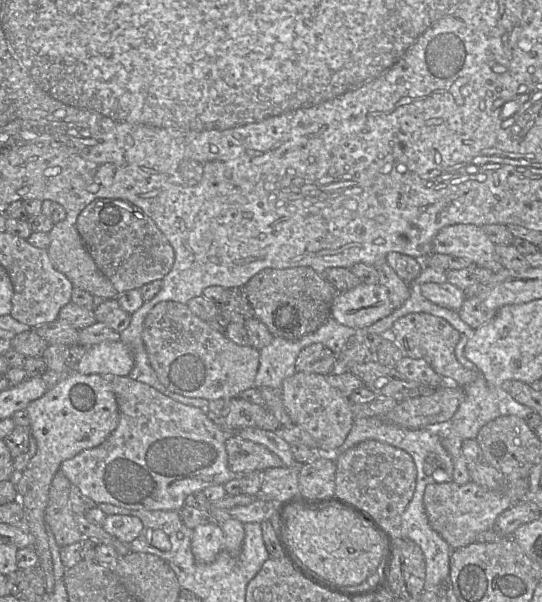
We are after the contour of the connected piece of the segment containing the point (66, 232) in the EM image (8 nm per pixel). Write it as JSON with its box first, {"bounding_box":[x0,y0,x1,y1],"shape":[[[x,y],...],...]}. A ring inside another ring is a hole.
{"bounding_box":[46,218,118,300],"shape":[[[65,218],[63,221],[54,224],[48,235],[50,236],[50,245],[46,250],[52,265],[56,270],[63,273],[74,287],[81,288],[92,296],[99,296],[105,300],[117,299],[118,293],[116,289],[96,266],[83,243],[76,225],[69,224]]]}

